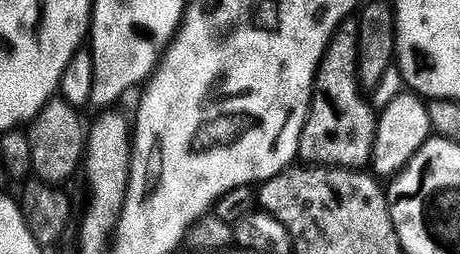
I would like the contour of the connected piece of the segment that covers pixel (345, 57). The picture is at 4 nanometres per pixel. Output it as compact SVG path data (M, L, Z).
M350 18L344 20L343 23L338 26L337 33L333 36L332 40L329 41L325 56L321 59L321 64L317 68L317 76L313 80L313 97L309 103L309 116L305 119L305 129L301 135L301 141L299 142L299 156L306 165L309 166L320 166L322 168L347 168L350 170L361 170L366 167L373 159L373 147L376 144L377 138L377 122L379 119L378 113L373 112L373 108L364 100L363 89L361 81L357 79L357 63L359 62L359 24L356 19Z

